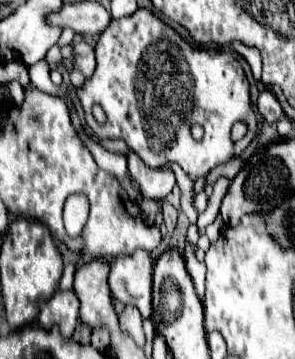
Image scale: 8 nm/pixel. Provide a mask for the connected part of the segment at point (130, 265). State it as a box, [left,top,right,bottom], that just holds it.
[110,250,152,318]

